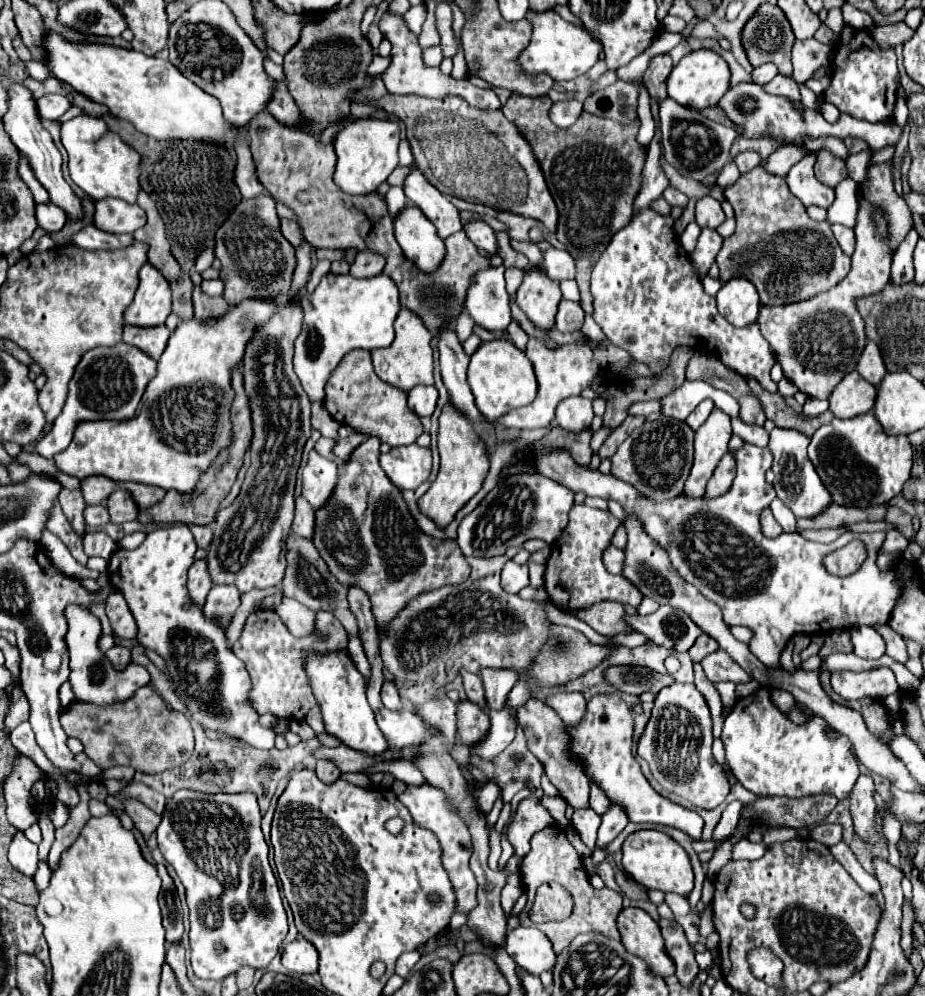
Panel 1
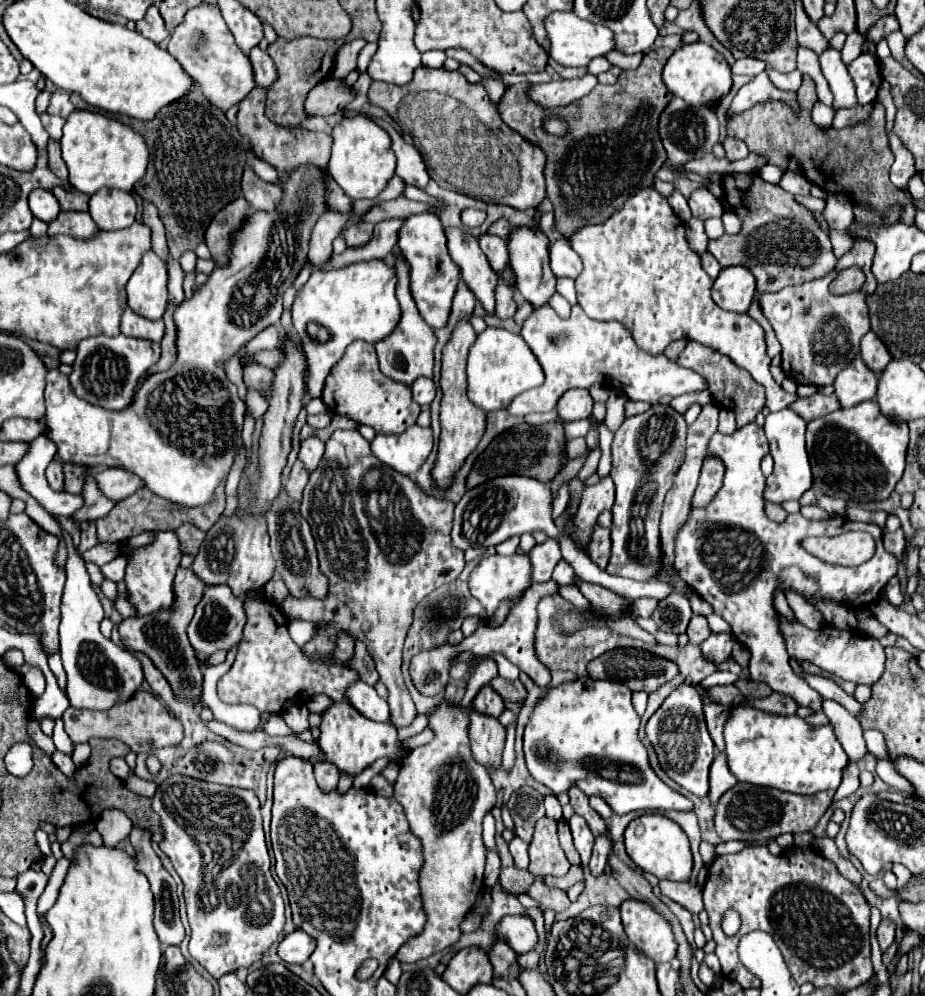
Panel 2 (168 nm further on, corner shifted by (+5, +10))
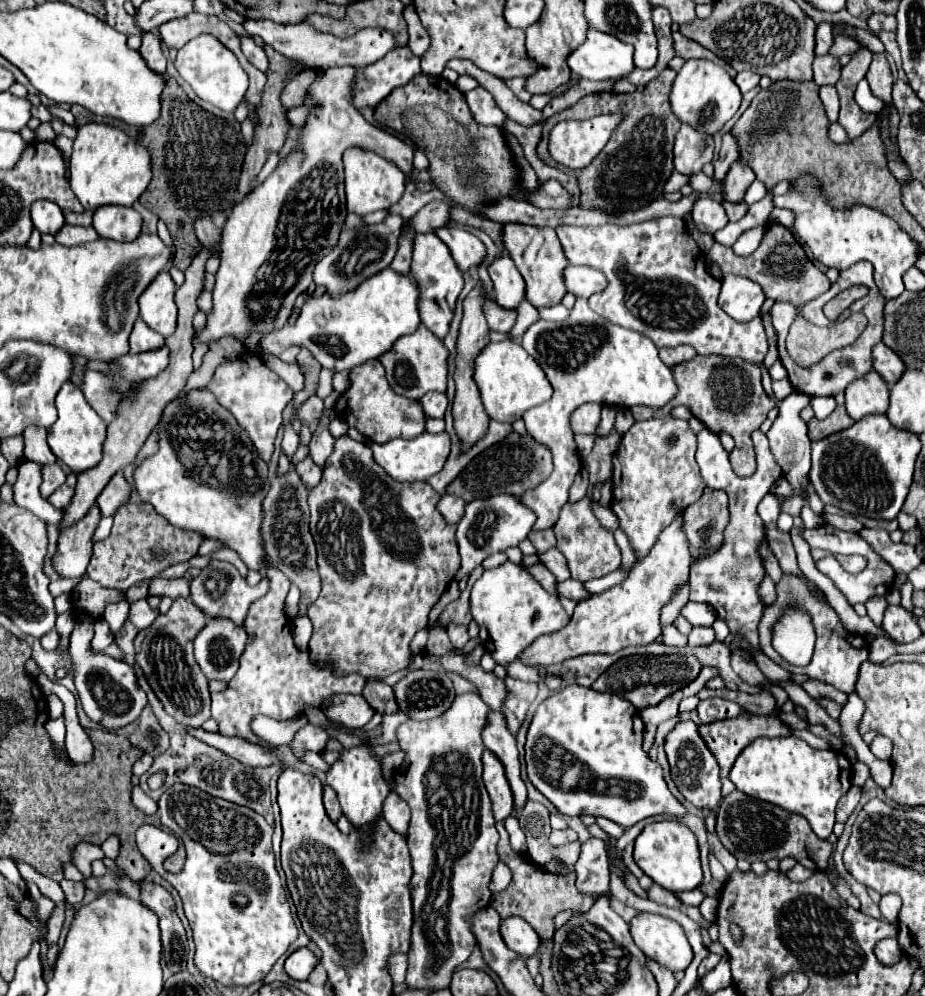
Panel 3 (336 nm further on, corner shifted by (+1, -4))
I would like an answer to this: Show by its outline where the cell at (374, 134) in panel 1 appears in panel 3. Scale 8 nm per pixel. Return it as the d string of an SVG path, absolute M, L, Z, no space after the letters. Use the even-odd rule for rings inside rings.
M350 147L344 155L344 183L346 183L346 207L350 213L368 215L378 209L390 209L404 193L406 175L390 161L374 151L362 151L362 147Z

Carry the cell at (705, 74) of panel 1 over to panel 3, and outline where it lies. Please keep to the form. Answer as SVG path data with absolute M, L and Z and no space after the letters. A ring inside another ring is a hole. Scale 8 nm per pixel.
M690 59L684 63L670 91L670 105L674 115L680 121L688 123L690 127L696 127L698 131L708 135L714 135L724 127L724 123L738 111L740 99L742 95L734 79L712 61L700 61L700 59Z

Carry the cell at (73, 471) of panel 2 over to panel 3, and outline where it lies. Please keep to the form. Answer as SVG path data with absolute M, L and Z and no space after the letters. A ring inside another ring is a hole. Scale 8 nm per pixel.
M70 473L68 479L66 479L66 483L64 483L60 489L56 489L56 493L52 493L52 495L48 497L48 501L50 501L54 507L64 509L66 505L70 505L70 499L74 497L74 487L76 487L76 475Z

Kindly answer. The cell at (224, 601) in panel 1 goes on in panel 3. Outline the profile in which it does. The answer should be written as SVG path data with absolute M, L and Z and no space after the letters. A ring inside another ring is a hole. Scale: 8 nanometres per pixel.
M208 619L194 639L194 655L208 679L230 681L238 671L238 659L246 649L246 629L230 619Z

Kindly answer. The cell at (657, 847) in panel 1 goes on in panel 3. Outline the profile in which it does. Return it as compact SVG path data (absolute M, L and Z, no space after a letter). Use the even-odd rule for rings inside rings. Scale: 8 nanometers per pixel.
M660 821L660 823L646 825L644 831L636 837L634 861L654 883L674 893L696 889L702 883L700 853L698 853L696 837L686 825L678 821Z

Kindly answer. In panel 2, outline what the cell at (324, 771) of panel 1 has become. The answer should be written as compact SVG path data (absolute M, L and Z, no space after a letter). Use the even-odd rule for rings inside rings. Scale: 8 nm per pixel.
M324 761L314 763L314 773L316 773L316 781L318 787L322 791L334 791L338 787L338 769L334 769L334 765L324 765Z

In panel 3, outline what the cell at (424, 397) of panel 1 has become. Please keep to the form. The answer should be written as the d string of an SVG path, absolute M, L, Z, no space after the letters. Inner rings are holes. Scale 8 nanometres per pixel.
M426 393L422 399L420 399L422 407L424 407L424 413L428 417L438 417L442 419L444 417L444 411L448 407L448 399L444 393Z

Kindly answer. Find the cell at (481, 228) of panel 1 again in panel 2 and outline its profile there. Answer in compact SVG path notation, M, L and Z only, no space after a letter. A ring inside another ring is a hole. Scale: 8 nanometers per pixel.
M484 233L484 235L480 235L480 247L486 253L490 267L498 275L502 275L502 271L506 267L510 267L510 255L508 255L508 241L506 239Z

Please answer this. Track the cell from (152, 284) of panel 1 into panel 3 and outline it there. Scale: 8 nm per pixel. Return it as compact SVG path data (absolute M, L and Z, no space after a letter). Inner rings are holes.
M160 271L156 279L140 295L140 317L148 327L152 327L162 337L170 337L176 329L176 305L174 305L176 285L168 271Z

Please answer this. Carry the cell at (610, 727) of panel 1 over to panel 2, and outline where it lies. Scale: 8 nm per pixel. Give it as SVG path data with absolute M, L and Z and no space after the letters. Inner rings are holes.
M586 675L576 681L564 681L542 693L526 723L524 753L528 771L554 795L566 793L576 785L586 795L600 795L618 815L638 809L690 811L692 801L670 789L652 771L648 751L638 739L638 727L640 717L634 711L632 691L626 689L626 685L596 681ZM544 747L550 749L558 761L548 761Z

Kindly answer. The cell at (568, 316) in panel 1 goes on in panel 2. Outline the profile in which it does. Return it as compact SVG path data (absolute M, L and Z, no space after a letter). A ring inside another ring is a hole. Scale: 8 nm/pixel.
M554 293L548 301L548 305L560 315L560 317L568 317L570 315L570 303L560 295L560 293Z

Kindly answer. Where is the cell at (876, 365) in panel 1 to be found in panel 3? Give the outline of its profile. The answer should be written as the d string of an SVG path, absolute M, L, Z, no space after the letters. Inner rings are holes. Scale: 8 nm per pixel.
M878 343L874 349L872 349L872 361L874 361L874 371L878 371L878 375L888 383L896 383L902 373L904 373L904 363L902 359L890 351L884 343Z

